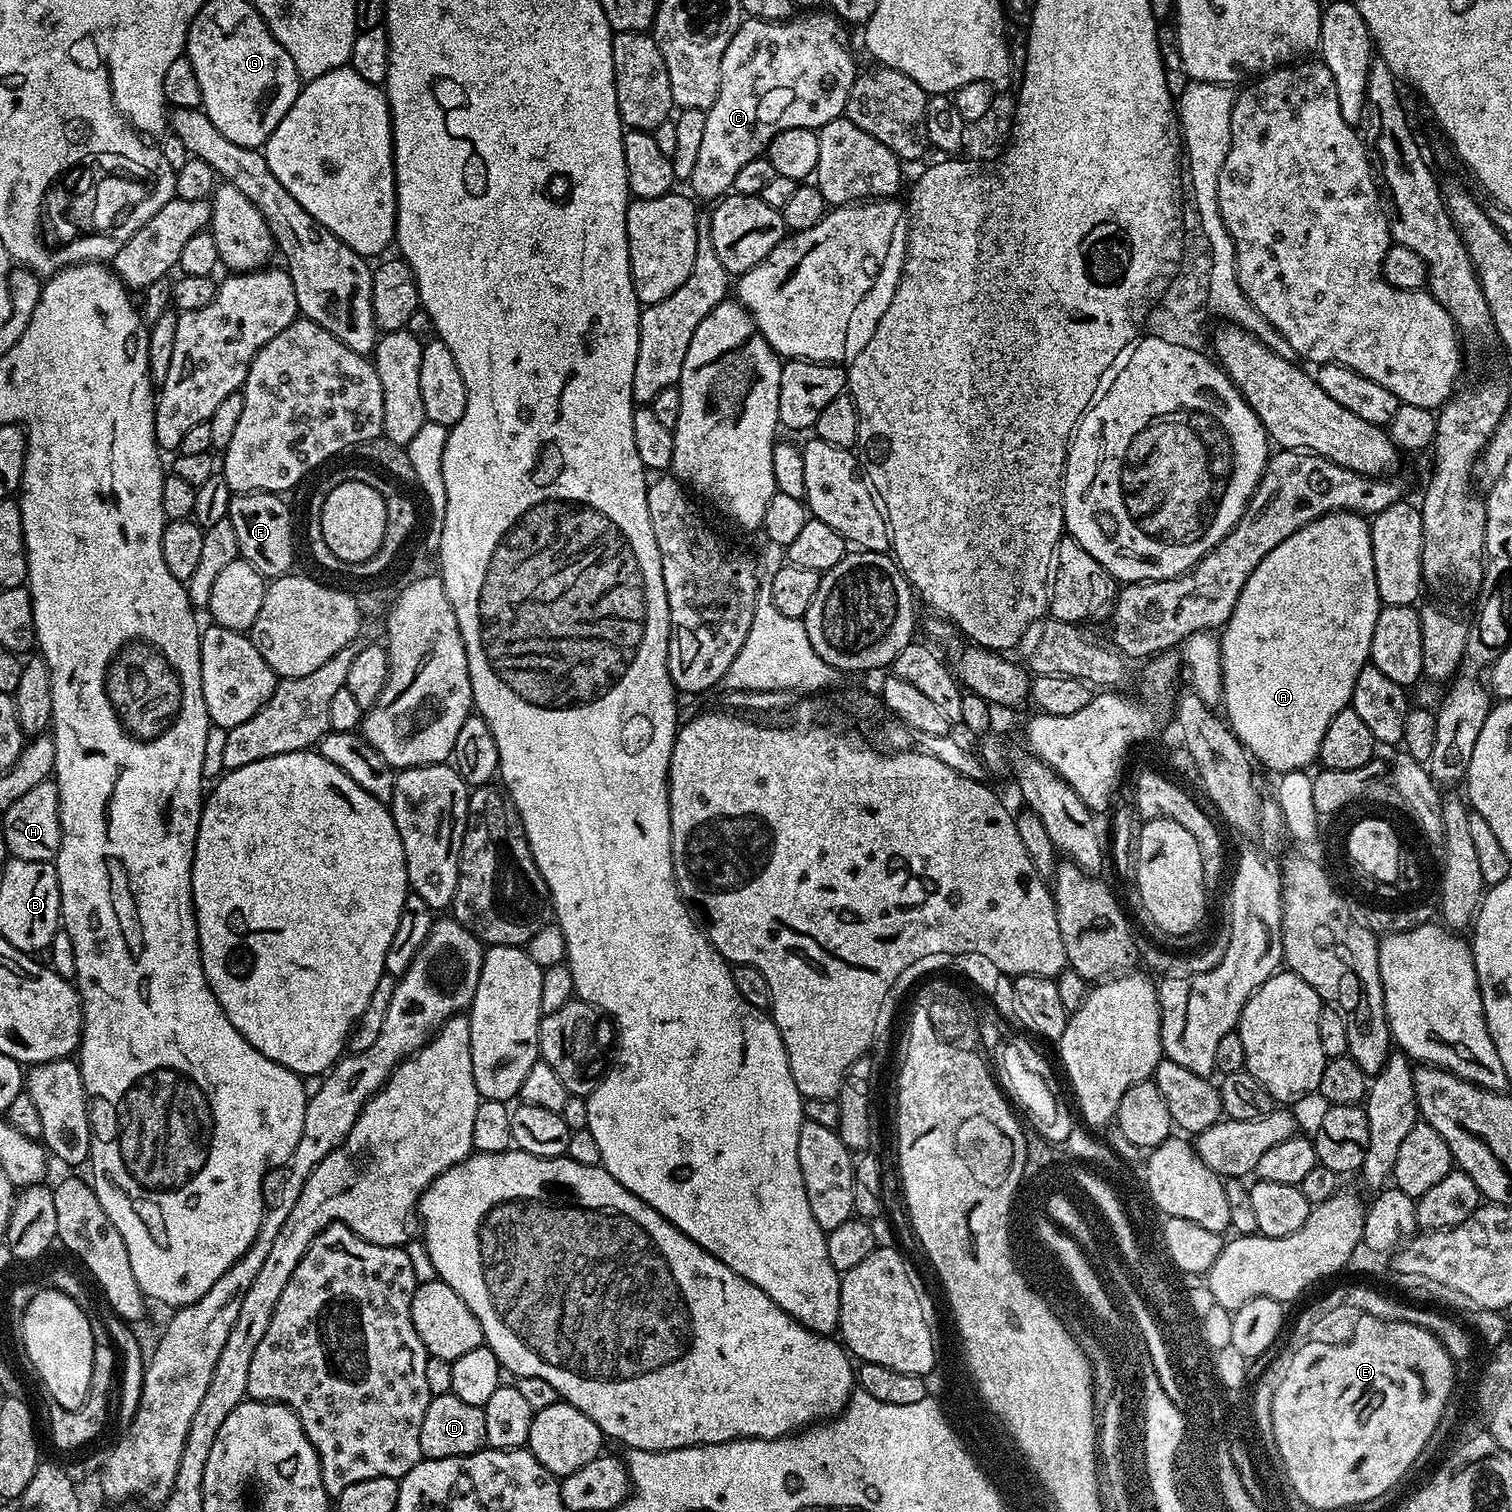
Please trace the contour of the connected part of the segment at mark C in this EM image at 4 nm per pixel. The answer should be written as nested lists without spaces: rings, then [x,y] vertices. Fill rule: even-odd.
[[[824,10],[809,11],[807,16],[808,20],[792,18],[787,22],[748,18],[741,23],[734,38],[730,38],[730,46],[726,46],[720,59],[718,98],[714,98],[714,106],[706,110],[706,130],[690,181],[693,197],[701,196],[704,200],[712,201],[723,197],[731,189],[738,170],[742,170],[746,162],[754,162],[754,158],[765,155],[769,142],[782,134],[782,130],[819,130],[826,126],[826,122],[845,115],[850,88],[858,75],[856,60],[848,49],[845,25]]]

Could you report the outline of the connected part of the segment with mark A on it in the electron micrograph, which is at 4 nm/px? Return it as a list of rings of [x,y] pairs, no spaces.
[[[1343,511],[1343,512],[1327,512],[1327,514],[1326,514],[1326,515],[1325,515],[1325,516],[1319,516],[1319,518],[1318,518],[1318,519],[1317,519],[1317,520],[1311,520],[1311,522],[1309,522],[1309,524],[1307,524],[1307,525],[1306,525],[1306,526],[1302,526],[1302,527],[1301,527],[1301,528],[1300,528],[1300,529],[1298,529],[1298,531],[1296,531],[1296,532],[1295,532],[1295,533],[1294,533],[1294,534],[1290,534],[1290,538],[1286,538],[1286,539],[1285,539],[1285,540],[1283,540],[1283,541],[1282,541],[1282,542],[1278,542],[1278,546],[1274,546],[1274,550],[1270,550],[1270,554],[1266,554],[1266,558],[1262,558],[1262,562],[1258,562],[1258,566],[1257,566],[1257,567],[1256,567],[1256,569],[1255,569],[1255,570],[1254,570],[1254,574],[1250,574],[1250,578],[1246,578],[1246,586],[1242,586],[1242,594],[1238,594],[1238,602],[1237,602],[1237,603],[1236,603],[1236,605],[1235,605],[1235,606],[1234,606],[1234,610],[1233,610],[1233,611],[1232,611],[1232,616],[1231,616],[1231,617],[1230,617],[1230,619],[1228,619],[1228,622],[1227,622],[1227,624],[1225,624],[1225,625],[1224,625],[1224,627],[1223,627],[1223,629],[1222,629],[1222,631],[1221,631],[1221,632],[1220,632],[1220,633],[1219,633],[1219,636],[1218,636],[1218,639],[1219,639],[1219,641],[1220,641],[1220,665],[1221,665],[1221,666],[1222,666],[1222,682],[1223,682],[1223,683],[1224,683],[1224,691],[1223,691],[1223,693],[1222,693],[1222,705],[1223,705],[1223,704],[1224,704],[1224,708],[1223,708],[1223,707],[1222,707],[1222,712],[1223,712],[1223,715],[1224,715],[1224,716],[1225,716],[1225,717],[1226,717],[1226,719],[1227,719],[1227,721],[1228,721],[1228,727],[1229,727],[1229,728],[1231,728],[1231,730],[1232,730],[1232,732],[1233,732],[1233,734],[1234,734],[1234,735],[1236,735],[1236,736],[1237,736],[1237,738],[1239,738],[1239,739],[1240,739],[1240,743],[1241,743],[1241,744],[1243,744],[1243,745],[1244,745],[1244,747],[1245,747],[1245,748],[1247,748],[1247,749],[1248,749],[1248,751],[1249,751],[1249,753],[1250,753],[1250,755],[1251,755],[1251,757],[1252,757],[1252,759],[1253,759],[1253,761],[1256,761],[1256,762],[1259,762],[1259,763],[1260,763],[1260,760],[1261,760],[1261,762],[1262,762],[1262,763],[1264,763],[1264,764],[1265,764],[1265,766],[1266,766],[1266,767],[1268,767],[1268,768],[1269,768],[1269,770],[1270,770],[1270,771],[1272,771],[1272,772],[1276,772],[1276,773],[1275,773],[1275,774],[1283,774],[1283,773],[1286,773],[1286,772],[1292,772],[1292,771],[1300,771],[1300,772],[1303,772],[1303,771],[1305,771],[1305,770],[1308,770],[1308,769],[1311,769],[1311,767],[1310,767],[1310,766],[1311,766],[1311,764],[1312,764],[1312,763],[1313,763],[1313,764],[1314,764],[1314,765],[1315,765],[1315,764],[1316,764],[1316,763],[1317,763],[1317,761],[1319,761],[1319,759],[1320,759],[1320,751],[1321,751],[1321,750],[1322,750],[1322,738],[1326,738],[1326,726],[1330,726],[1330,722],[1334,722],[1334,718],[1335,718],[1335,717],[1336,717],[1336,715],[1337,715],[1337,714],[1339,714],[1339,712],[1340,712],[1340,711],[1342,711],[1342,709],[1343,709],[1343,708],[1346,708],[1346,707],[1349,707],[1349,705],[1351,705],[1351,703],[1352,703],[1352,695],[1353,695],[1353,694],[1354,694],[1354,682],[1358,682],[1358,674],[1359,674],[1359,673],[1360,673],[1360,671],[1361,671],[1361,670],[1363,670],[1363,669],[1364,669],[1364,666],[1365,666],[1365,664],[1367,664],[1367,663],[1369,663],[1369,660],[1370,660],[1370,657],[1371,657],[1371,654],[1372,654],[1372,639],[1373,639],[1373,638],[1374,638],[1374,622],[1378,622],[1378,614],[1379,614],[1379,613],[1380,613],[1380,610],[1381,610],[1381,607],[1382,607],[1382,605],[1381,605],[1381,603],[1380,603],[1380,595],[1379,595],[1379,594],[1378,594],[1378,582],[1377,582],[1377,581],[1376,581],[1376,579],[1375,579],[1375,578],[1374,578],[1374,550],[1373,550],[1373,549],[1372,549],[1372,529],[1371,529],[1371,527],[1370,527],[1370,524],[1369,524],[1369,521],[1368,521],[1368,520],[1367,520],[1367,519],[1365,519],[1365,517],[1364,517],[1364,516],[1363,516],[1363,515],[1361,515],[1361,513],[1358,513],[1358,512],[1346,512],[1346,511]]]

